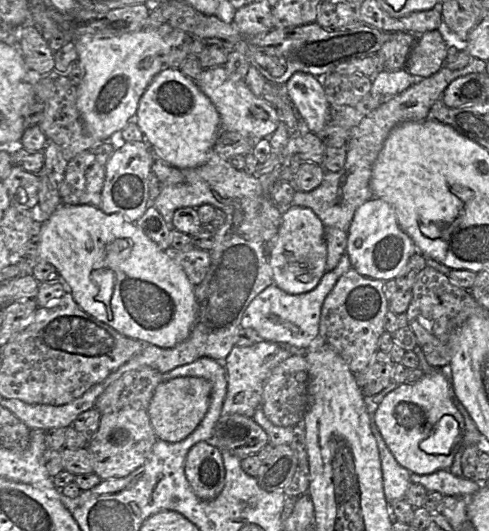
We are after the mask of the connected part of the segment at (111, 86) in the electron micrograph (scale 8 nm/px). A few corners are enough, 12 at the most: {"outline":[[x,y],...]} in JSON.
{"outline":[[163,24],[72,36],[85,75],[77,107],[109,141],[167,67]]}

